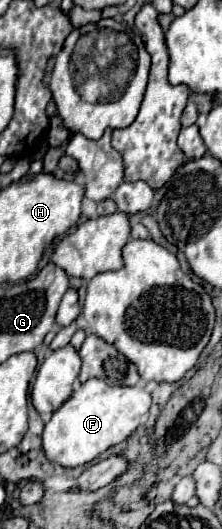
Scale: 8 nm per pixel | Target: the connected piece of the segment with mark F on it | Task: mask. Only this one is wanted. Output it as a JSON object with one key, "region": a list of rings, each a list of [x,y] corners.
{"region":[[[89,379],[75,387],[71,397],[51,415],[51,421],[45,423],[41,447],[49,461],[59,463],[61,467],[79,467],[91,463],[109,447],[125,441],[141,423],[141,417],[151,407],[151,395],[135,387],[117,387],[107,385],[101,379]]]}

